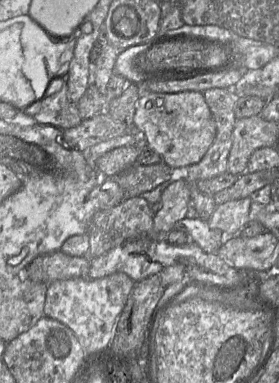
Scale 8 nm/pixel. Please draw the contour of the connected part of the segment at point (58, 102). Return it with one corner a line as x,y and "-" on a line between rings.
67,83
58,93
39,101
42,103
42,108
33,117
38,124
52,125
66,130
78,126
83,120
77,104
74,104
68,97

